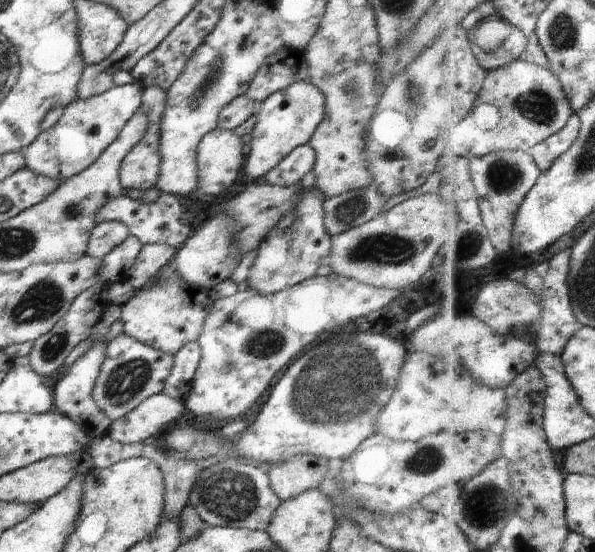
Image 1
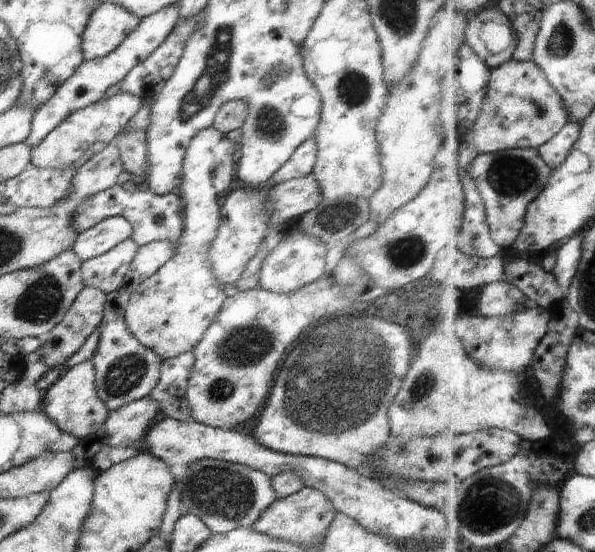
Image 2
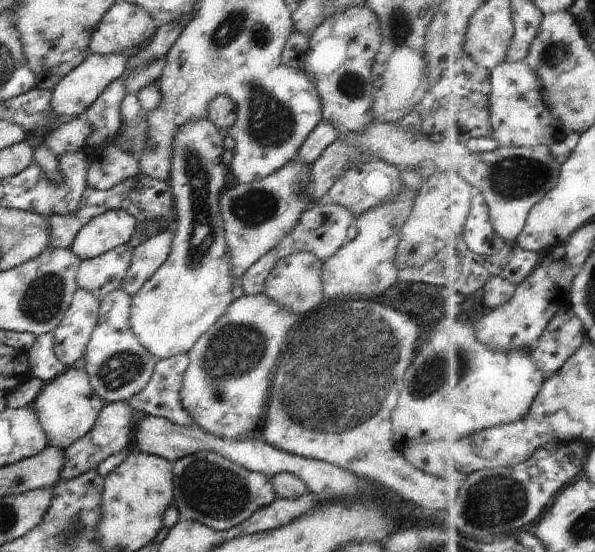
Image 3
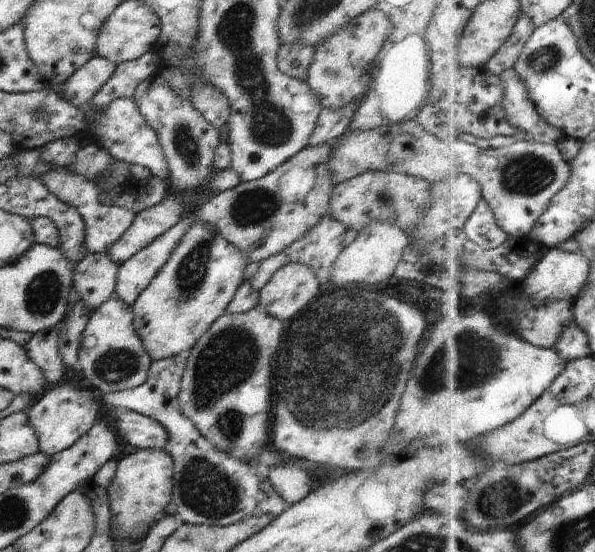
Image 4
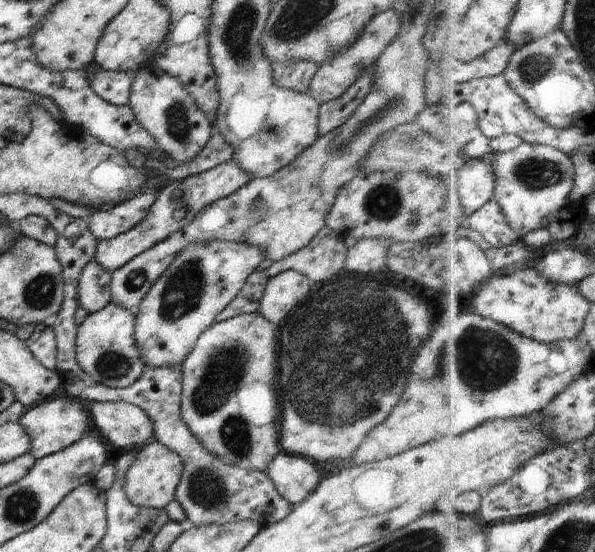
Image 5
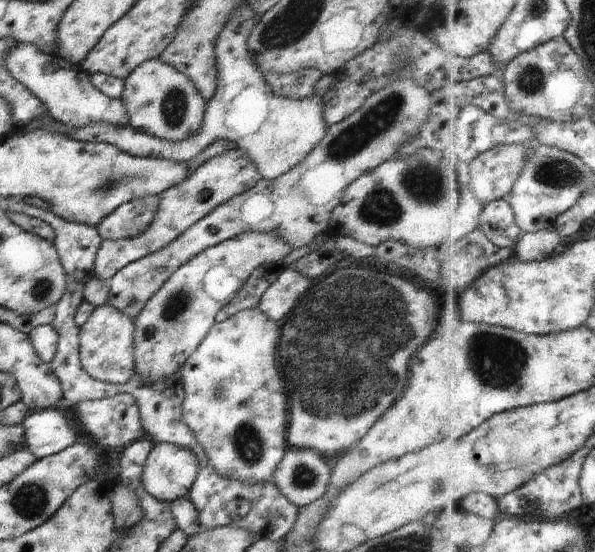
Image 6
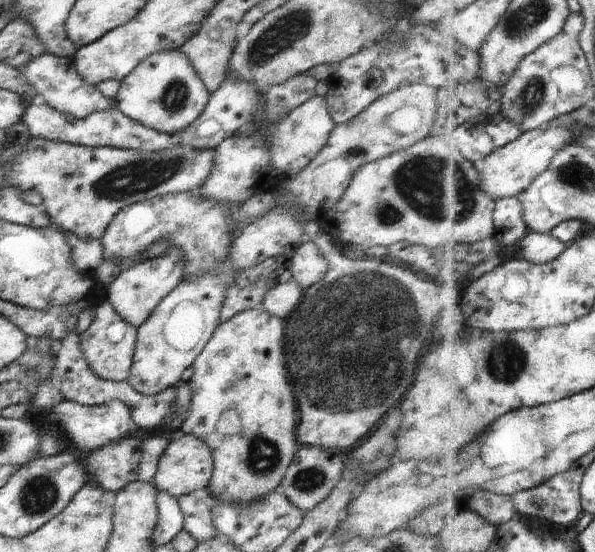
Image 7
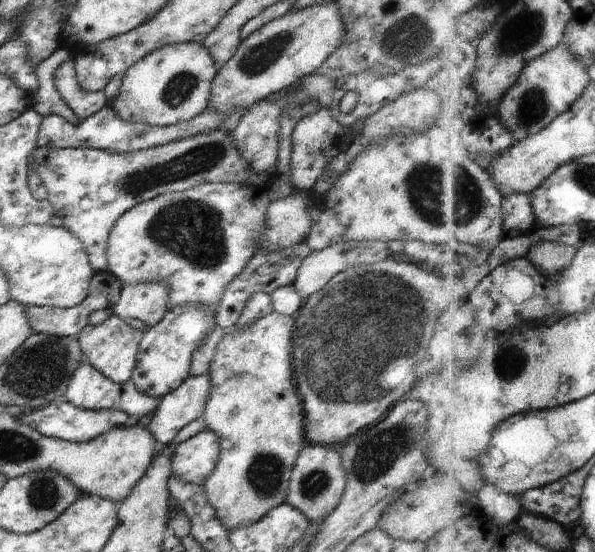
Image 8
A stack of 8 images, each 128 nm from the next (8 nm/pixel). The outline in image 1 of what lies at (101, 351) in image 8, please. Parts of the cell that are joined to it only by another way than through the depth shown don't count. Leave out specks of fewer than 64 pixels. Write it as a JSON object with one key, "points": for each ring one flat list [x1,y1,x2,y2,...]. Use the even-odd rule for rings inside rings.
{"points":[[124,333,115,336,105,346,101,369,91,389,95,406,111,421,125,416,148,396,161,393,165,378,169,376,172,360,173,356,141,344]]}

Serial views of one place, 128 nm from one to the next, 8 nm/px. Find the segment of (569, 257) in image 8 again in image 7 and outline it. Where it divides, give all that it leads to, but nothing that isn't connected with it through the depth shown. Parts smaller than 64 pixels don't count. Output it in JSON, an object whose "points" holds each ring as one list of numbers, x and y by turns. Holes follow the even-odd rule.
{"points":[[529,230,527,236,518,244,517,257,540,265,556,260,566,248,567,244,550,233,535,233]]}

